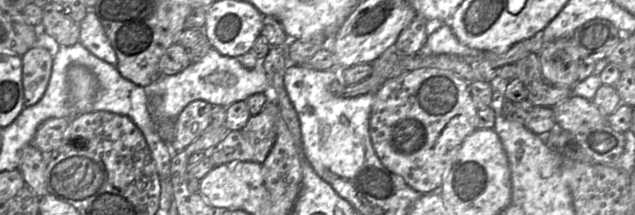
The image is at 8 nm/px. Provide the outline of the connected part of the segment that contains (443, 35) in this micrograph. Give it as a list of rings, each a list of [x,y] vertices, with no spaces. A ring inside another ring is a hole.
[[[447,23],[428,35],[425,47],[433,55],[470,56],[486,60],[484,51],[469,48],[460,43]]]

